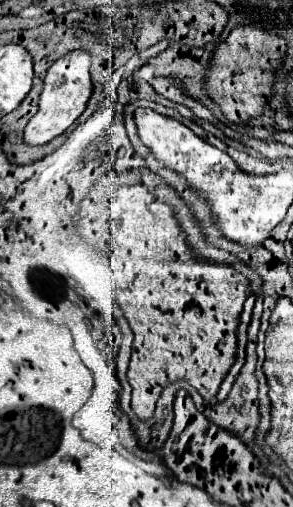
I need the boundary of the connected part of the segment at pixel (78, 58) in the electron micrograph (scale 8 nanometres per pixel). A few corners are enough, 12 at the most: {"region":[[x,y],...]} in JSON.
{"region":[[90,54],[56,60],[24,142],[60,136],[92,96]]}

